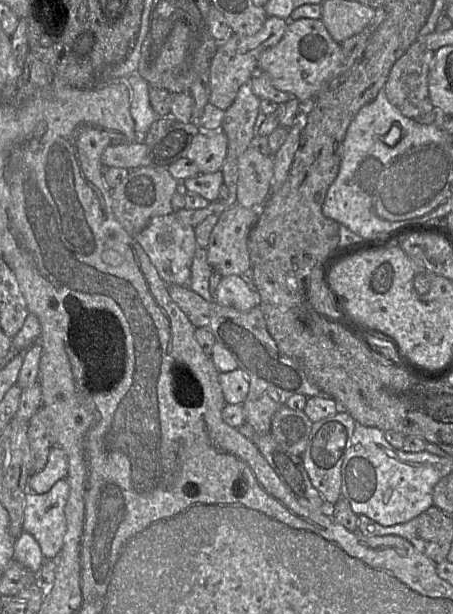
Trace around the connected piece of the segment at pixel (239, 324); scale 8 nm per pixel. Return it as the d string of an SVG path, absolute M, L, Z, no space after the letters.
M167 284L172 300L186 314L196 328L208 328L234 356L249 380L248 395L242 404L246 423L250 424L258 434L268 434L271 420L275 412L286 405L294 394L305 396L325 396L325 394L308 378L302 364L282 354L267 329L264 313L260 306L241 312L230 306L222 306L216 302L208 302L189 287Z

